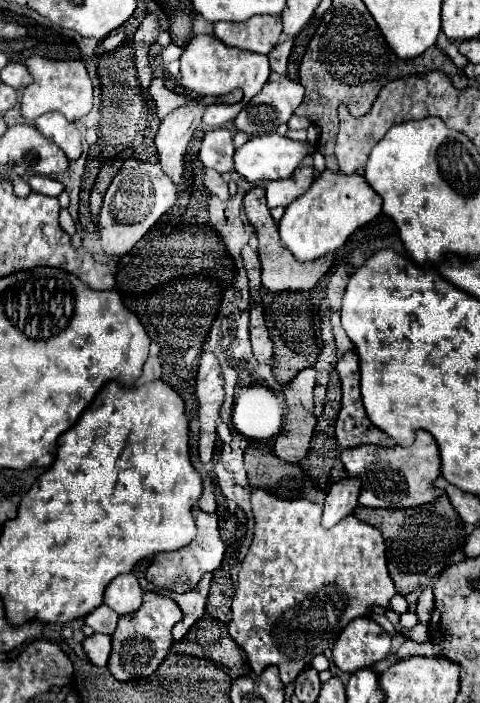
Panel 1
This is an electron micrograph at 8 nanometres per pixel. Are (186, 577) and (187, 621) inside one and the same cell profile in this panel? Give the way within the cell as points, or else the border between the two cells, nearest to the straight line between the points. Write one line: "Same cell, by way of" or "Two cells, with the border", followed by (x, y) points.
Two cells, with the border (165, 590), (183, 594), (184, 592), (193, 590), (199, 584), (199, 581), (203, 578), (203, 575), (212, 572)

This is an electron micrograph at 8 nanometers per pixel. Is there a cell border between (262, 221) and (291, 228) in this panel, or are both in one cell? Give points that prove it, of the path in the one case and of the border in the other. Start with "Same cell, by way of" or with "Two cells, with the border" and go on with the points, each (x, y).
Two cells, with the border (277, 223), (279, 235)

